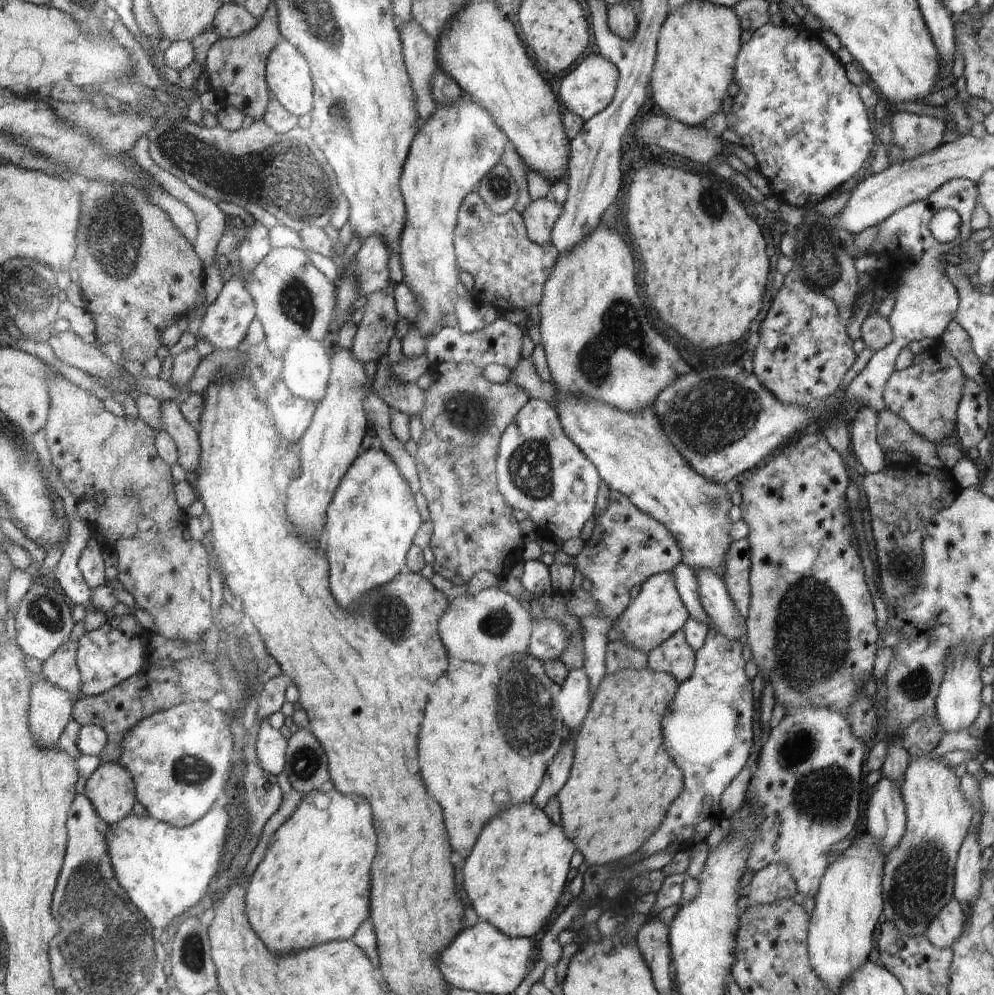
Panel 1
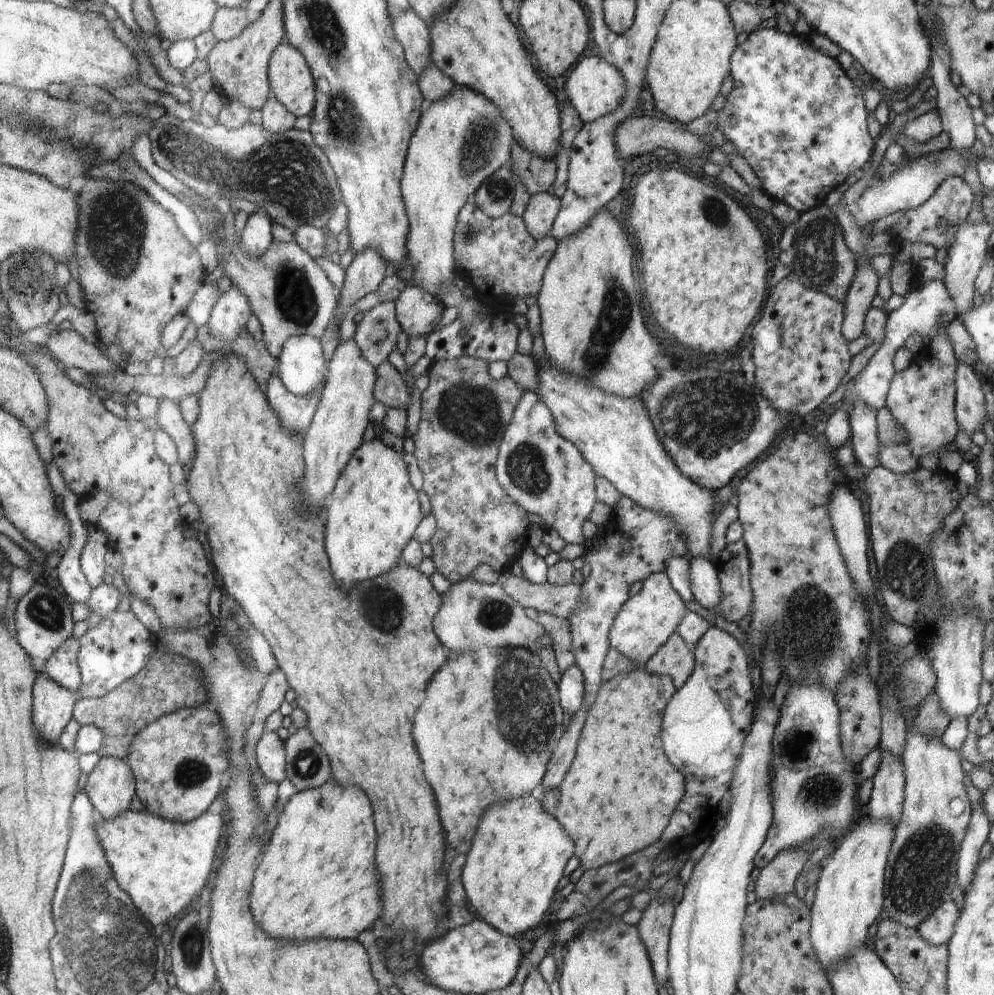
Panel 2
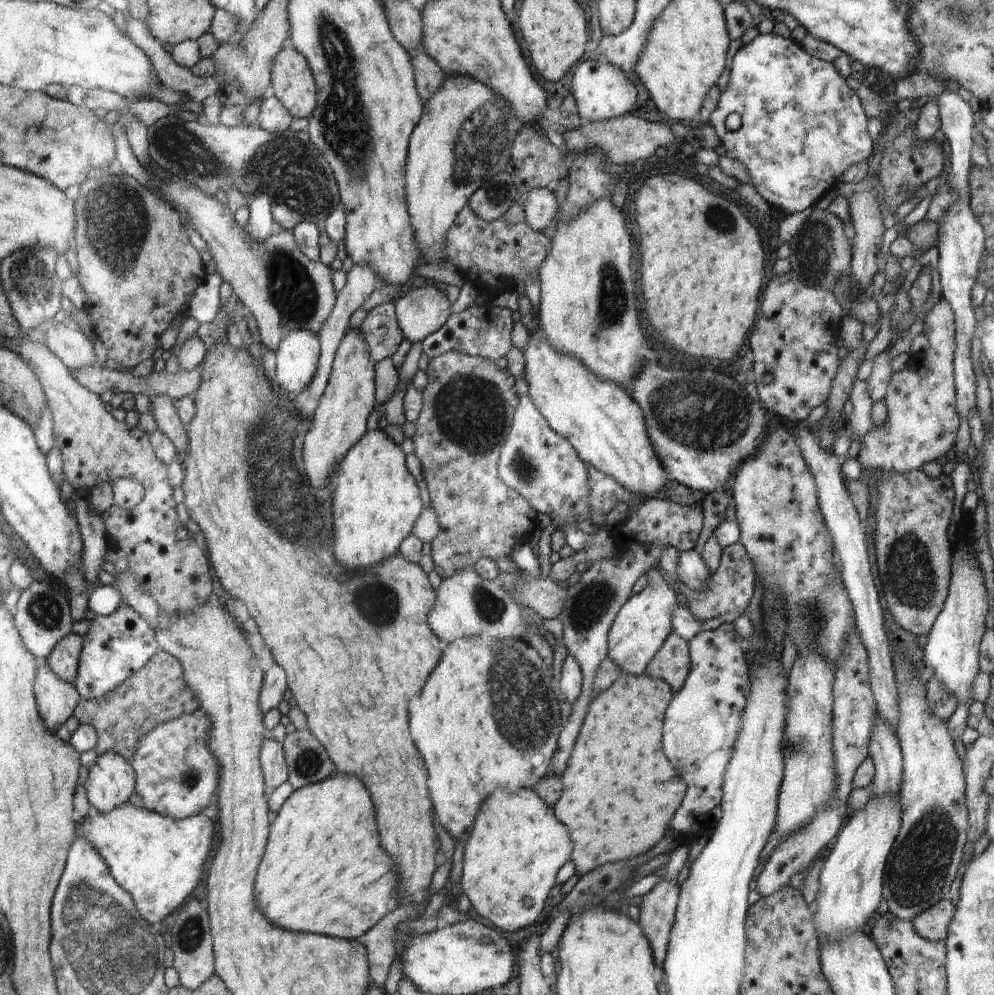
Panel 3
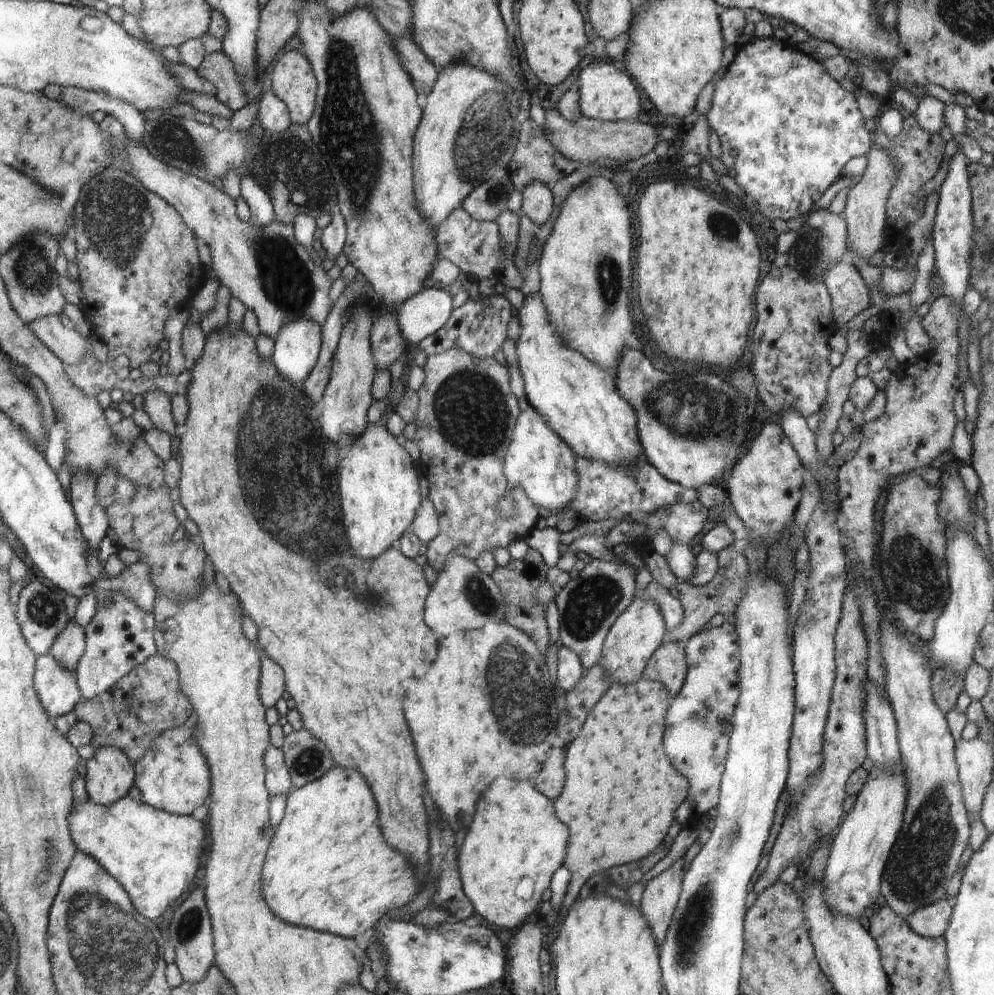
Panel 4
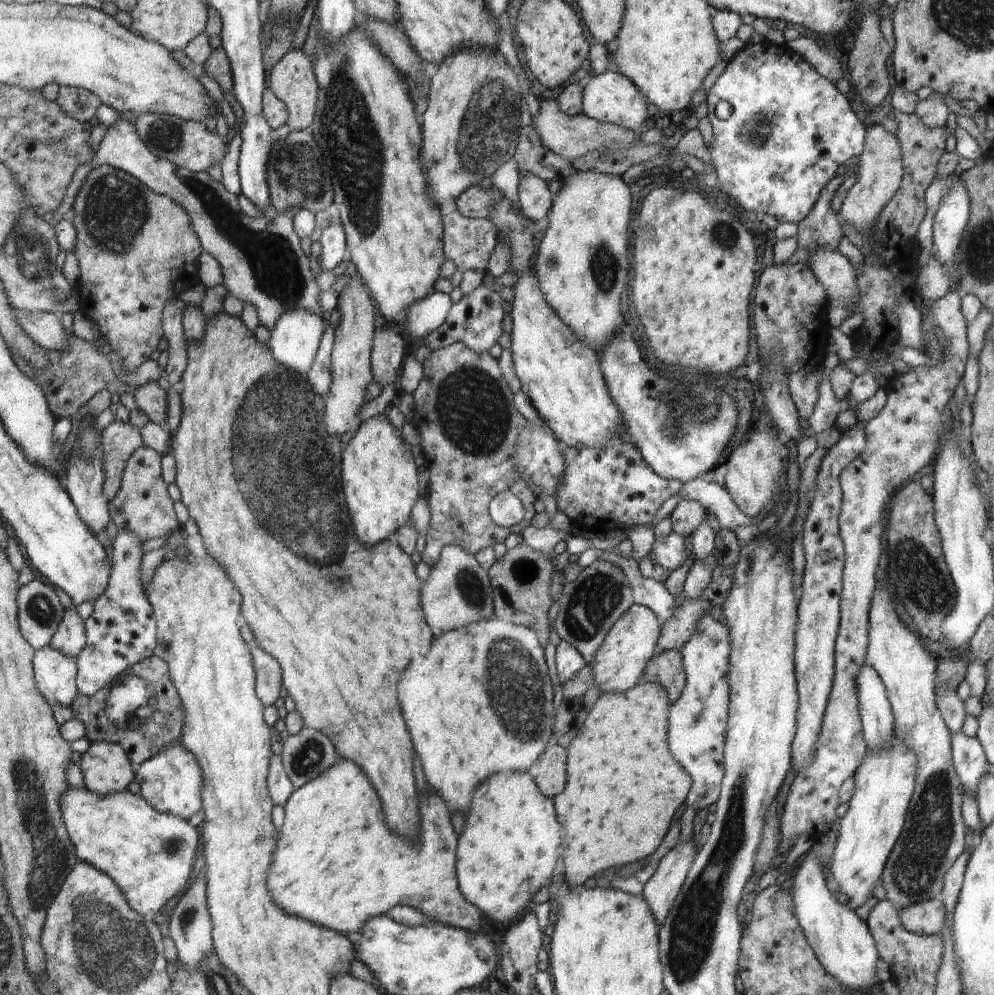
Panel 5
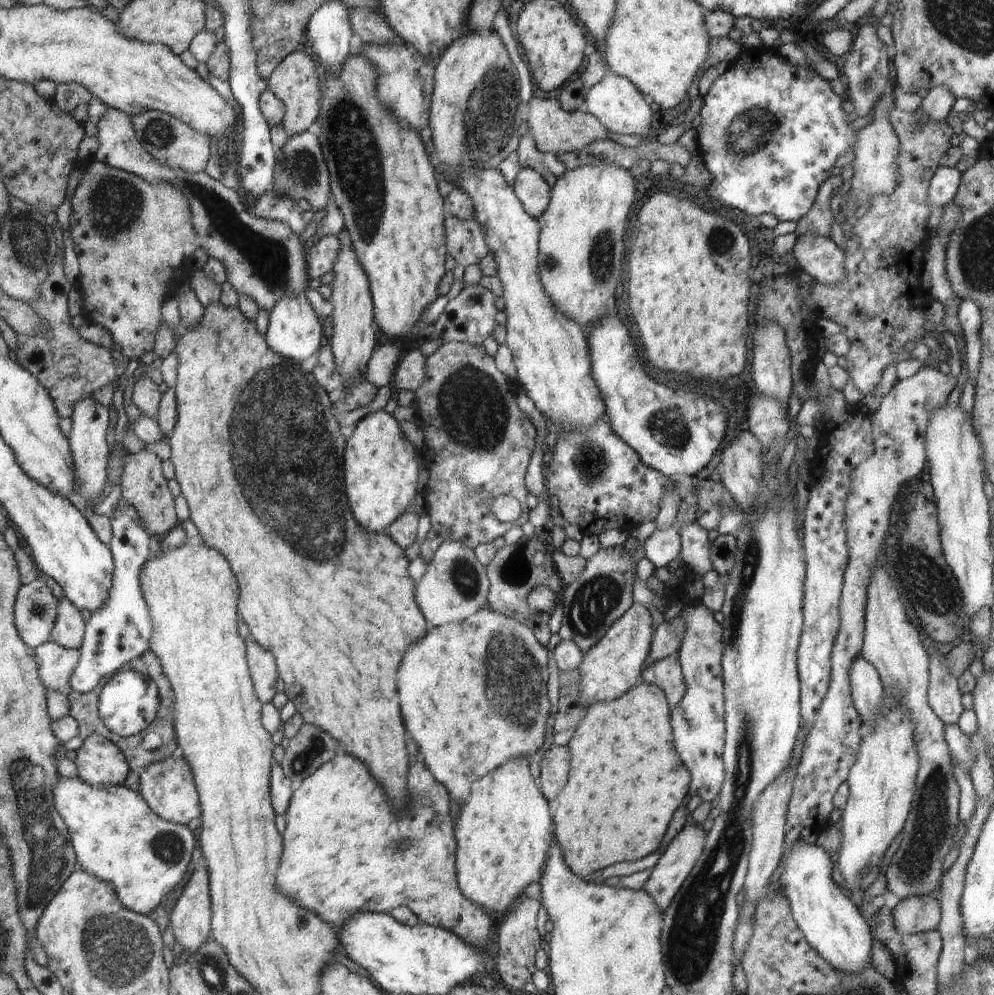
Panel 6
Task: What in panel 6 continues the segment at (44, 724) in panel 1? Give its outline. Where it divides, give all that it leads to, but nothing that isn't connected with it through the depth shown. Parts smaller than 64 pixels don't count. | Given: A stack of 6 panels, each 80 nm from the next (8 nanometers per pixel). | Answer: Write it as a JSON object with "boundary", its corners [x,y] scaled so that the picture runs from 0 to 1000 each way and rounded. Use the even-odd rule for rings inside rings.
{"boundary":[[[48,643],[36,651],[36,669],[39,682],[48,692],[70,693],[70,681],[79,667],[82,655],[77,651],[60,649]]]}

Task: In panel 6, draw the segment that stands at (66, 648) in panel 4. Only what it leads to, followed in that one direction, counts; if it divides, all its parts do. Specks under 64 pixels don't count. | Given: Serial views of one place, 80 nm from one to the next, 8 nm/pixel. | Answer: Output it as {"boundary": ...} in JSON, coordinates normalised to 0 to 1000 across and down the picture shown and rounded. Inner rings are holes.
{"boundary":[[[69,601],[59,603],[59,615],[50,643],[68,651],[80,651],[86,636],[86,625],[80,612]]]}

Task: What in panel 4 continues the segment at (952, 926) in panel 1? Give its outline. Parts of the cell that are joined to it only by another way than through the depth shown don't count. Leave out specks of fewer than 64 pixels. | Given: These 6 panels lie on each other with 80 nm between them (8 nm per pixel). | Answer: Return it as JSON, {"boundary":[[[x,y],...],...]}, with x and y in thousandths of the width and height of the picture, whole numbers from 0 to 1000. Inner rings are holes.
{"boundary":[[[952,903],[940,906],[913,920],[912,930],[926,941],[941,944],[948,942],[954,931],[959,910]]]}

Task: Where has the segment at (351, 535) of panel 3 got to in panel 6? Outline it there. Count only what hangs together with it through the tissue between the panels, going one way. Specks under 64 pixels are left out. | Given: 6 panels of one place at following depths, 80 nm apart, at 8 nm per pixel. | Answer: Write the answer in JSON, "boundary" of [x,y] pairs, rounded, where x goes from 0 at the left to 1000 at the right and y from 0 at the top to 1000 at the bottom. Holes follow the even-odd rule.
{"boundary":[[[382,411],[358,425],[349,444],[348,459],[350,501],[354,501],[357,522],[369,534],[388,535],[419,496],[421,466],[414,444],[404,436],[398,420]]]}

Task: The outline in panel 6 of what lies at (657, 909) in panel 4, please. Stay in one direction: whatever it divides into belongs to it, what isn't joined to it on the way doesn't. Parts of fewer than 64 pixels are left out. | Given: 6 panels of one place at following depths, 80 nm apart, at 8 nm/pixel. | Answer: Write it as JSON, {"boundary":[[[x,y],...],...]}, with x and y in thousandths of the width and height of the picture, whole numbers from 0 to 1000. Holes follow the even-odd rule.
{"boundary":[[[693,823],[656,872],[654,882],[652,882],[648,890],[648,894],[653,899],[656,899],[656,903],[662,908],[664,914],[670,915],[681,901],[684,891],[688,888],[694,876],[696,876],[696,872],[698,872],[700,865],[708,854],[710,840],[711,838],[706,833],[706,830],[700,829],[698,825]]]}

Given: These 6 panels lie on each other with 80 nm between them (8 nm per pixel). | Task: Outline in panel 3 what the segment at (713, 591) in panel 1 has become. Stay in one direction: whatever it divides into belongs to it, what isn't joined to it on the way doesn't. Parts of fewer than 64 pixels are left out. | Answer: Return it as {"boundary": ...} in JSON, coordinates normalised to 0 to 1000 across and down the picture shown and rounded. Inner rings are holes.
{"boundary":[[[694,552],[683,555],[681,561],[681,579],[693,592],[699,594],[708,594],[710,584],[714,581],[714,577],[705,557],[700,553]]]}

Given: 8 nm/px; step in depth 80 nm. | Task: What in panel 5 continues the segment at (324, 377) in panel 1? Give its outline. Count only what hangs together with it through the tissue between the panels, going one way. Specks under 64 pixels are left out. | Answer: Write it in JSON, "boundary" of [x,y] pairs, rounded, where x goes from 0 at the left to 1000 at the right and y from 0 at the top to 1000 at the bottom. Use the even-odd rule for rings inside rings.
{"boundary":[[[305,310],[288,311],[282,321],[278,321],[277,327],[273,330],[272,340],[269,347],[279,363],[292,371],[300,374],[310,374],[317,356],[321,354],[324,346],[325,334],[328,327],[327,318],[322,318]]]}

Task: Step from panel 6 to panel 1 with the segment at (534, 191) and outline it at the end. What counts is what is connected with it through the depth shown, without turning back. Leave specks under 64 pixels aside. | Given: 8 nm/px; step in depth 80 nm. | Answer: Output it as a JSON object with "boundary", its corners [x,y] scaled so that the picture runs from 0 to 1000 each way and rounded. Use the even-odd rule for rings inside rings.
{"boundary":[[[545,198],[534,202],[524,215],[531,239],[543,247],[554,243],[556,225],[565,213],[565,206],[555,199]]]}

